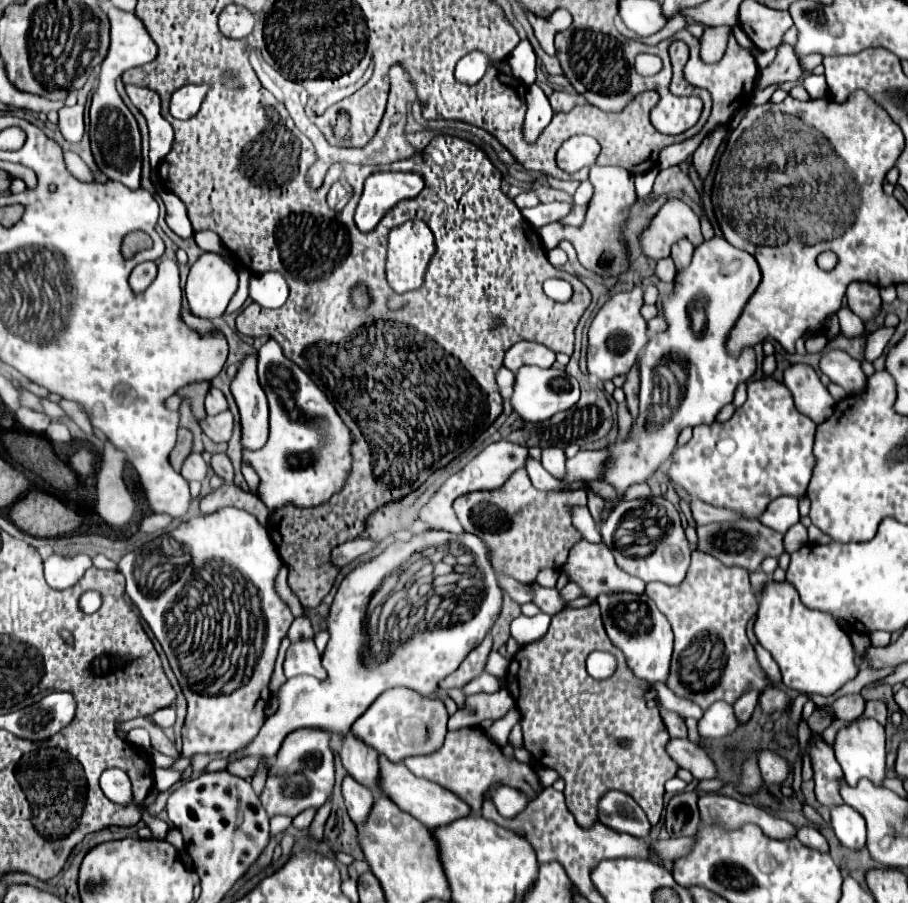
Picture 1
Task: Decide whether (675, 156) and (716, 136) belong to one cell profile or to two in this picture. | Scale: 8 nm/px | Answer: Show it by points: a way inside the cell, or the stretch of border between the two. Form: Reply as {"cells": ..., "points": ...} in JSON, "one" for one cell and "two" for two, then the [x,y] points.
{"cells":"two","points":[[690,162],[693,152],[696,149],[698,149],[698,147],[701,145],[701,142],[705,138]]}

